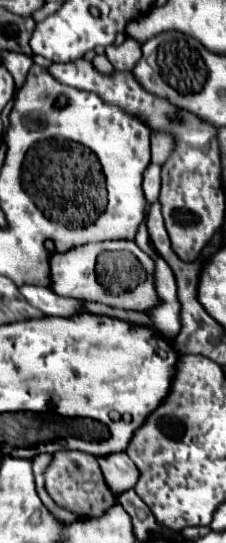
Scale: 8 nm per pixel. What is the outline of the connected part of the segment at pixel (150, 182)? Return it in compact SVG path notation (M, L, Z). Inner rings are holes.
M151 161L151 165L147 167L147 171L143 173L143 191L147 195L147 209L151 209L151 205L157 201L159 197L159 189L161 189L161 165L155 165Z

